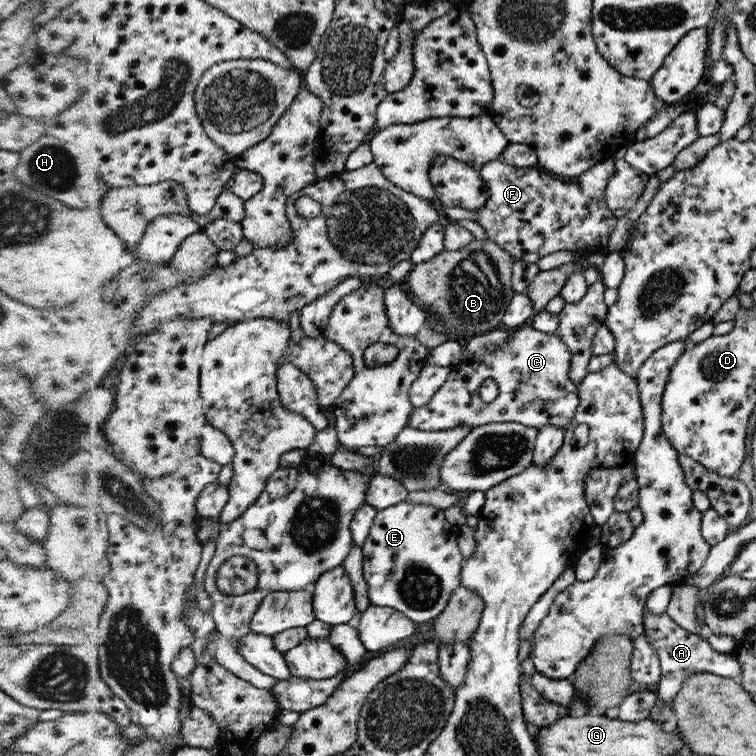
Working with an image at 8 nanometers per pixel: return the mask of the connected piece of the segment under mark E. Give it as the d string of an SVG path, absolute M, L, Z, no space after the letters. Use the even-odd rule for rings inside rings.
M402 501L379 510L361 547L371 604L403 612L415 623L433 621L460 586L462 551L456 540L456 526L446 522L444 509Z

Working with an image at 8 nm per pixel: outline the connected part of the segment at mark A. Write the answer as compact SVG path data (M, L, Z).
M645 607L643 614L644 635L655 648L661 660L662 678L658 682L656 694L664 701L672 702L677 692L682 689L682 683L693 674L714 673L723 677L739 679L741 666L733 652L718 652L714 650L703 634L696 634L678 626L667 613L652 614Z

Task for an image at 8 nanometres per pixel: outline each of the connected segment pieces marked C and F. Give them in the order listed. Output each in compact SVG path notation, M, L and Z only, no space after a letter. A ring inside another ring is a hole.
M530 323L510 330L511 338L502 348L486 356L466 356L458 364L451 366L451 374L440 386L435 397L412 414L410 427L422 431L451 430L457 427L470 427L493 422L516 422L531 428L558 426L564 430L570 425L579 407L578 386L569 377L571 370L571 351L562 336L551 332L536 330ZM492 378L497 383L498 395L492 402L482 402L479 394L484 394L484 382Z
M499 158L476 166L476 170L487 182L490 198L483 208L472 210L478 217L478 221L475 222L484 228L488 240L506 249L514 260L522 259L524 262L536 263L540 258L560 250L573 252L585 246L596 246L599 251L607 248L617 225L616 215L612 214L606 202L590 202L590 198L582 194L582 189L575 180L566 179L562 182L540 170L536 174L536 168L514 168L511 163L504 164Z

